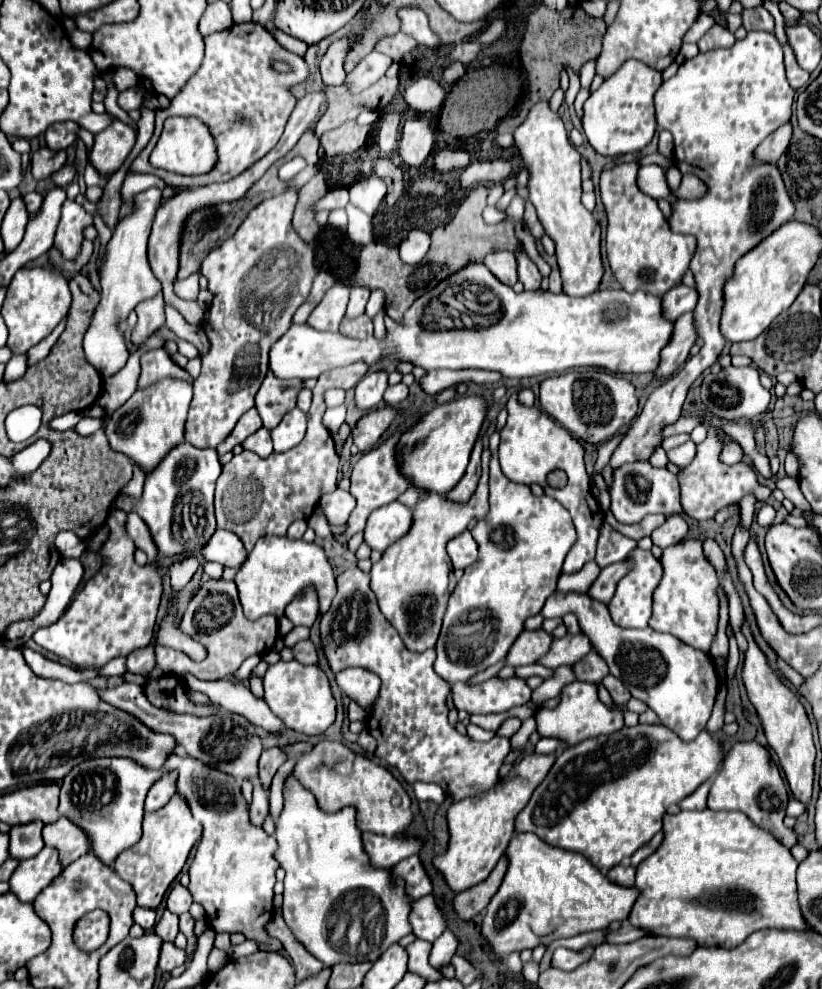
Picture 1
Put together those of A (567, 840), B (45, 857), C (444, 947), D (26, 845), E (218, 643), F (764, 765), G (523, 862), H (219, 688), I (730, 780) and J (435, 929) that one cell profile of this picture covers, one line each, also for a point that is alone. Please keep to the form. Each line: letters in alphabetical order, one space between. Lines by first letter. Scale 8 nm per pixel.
A
B
C
D
E
F I
G
H
J

